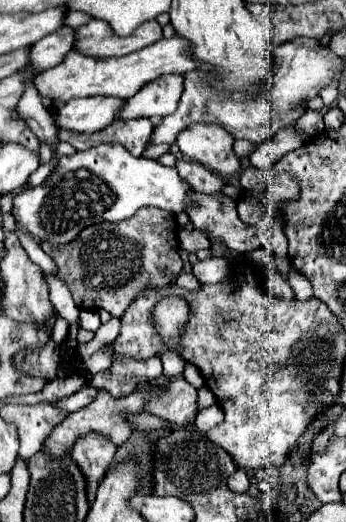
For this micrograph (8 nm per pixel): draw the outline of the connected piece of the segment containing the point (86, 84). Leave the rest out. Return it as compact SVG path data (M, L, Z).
M173 36L169 40L161 38L159 42L143 50L131 52L123 58L105 58L105 60L79 56L71 50L61 64L39 72L35 76L35 86L41 98L49 102L59 102L59 104L65 104L75 98L87 98L87 96L115 96L115 98L129 100L145 86L145 82L151 82L153 78L159 78L163 74L185 74L189 70L199 68L199 62L187 56L187 48L189 48L187 44L189 42L185 42L179 36Z

